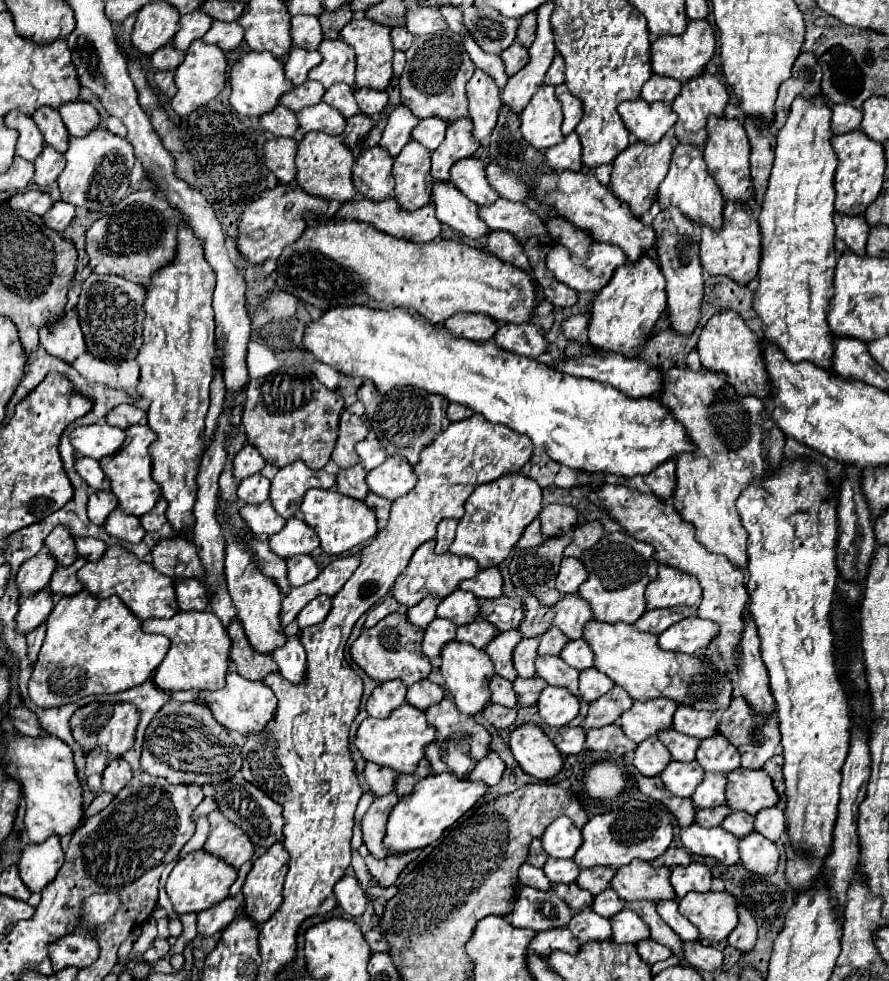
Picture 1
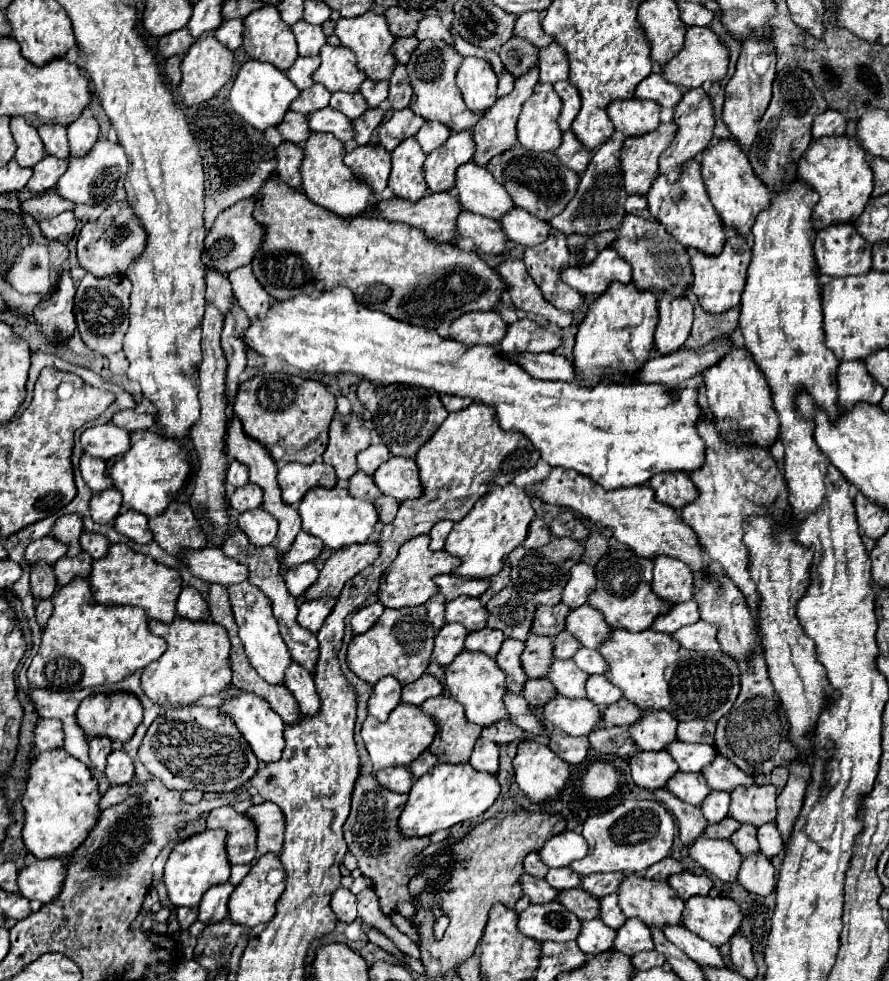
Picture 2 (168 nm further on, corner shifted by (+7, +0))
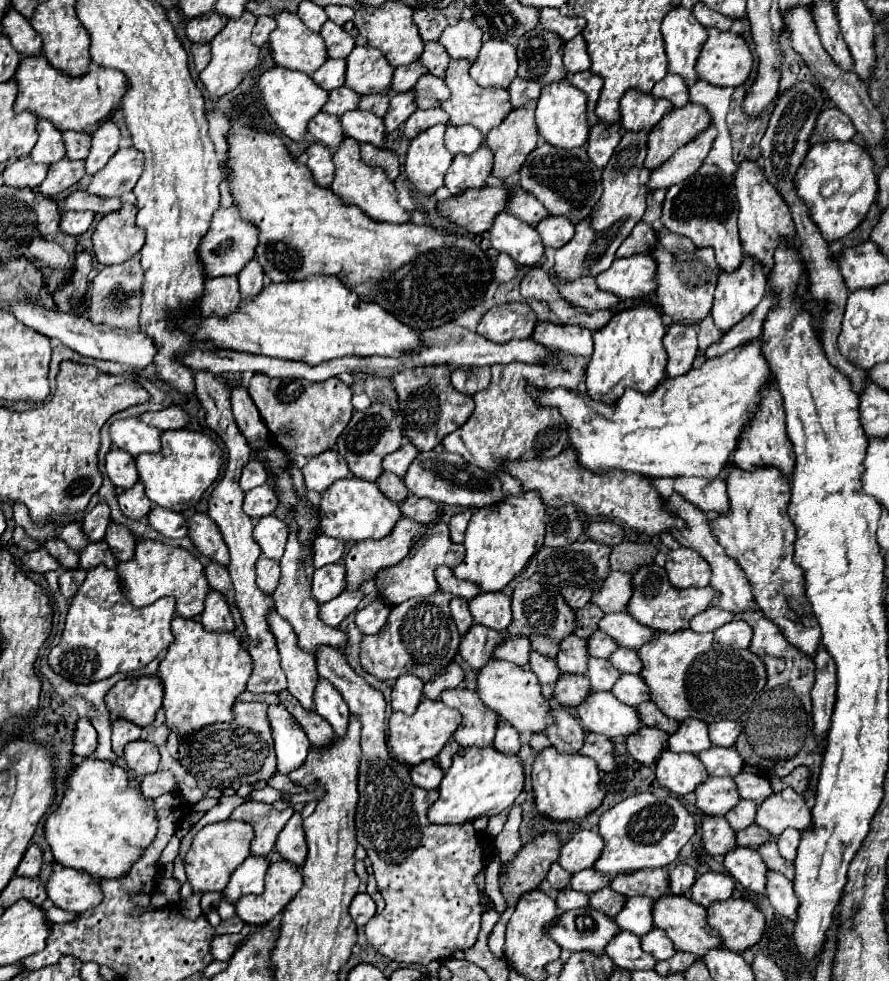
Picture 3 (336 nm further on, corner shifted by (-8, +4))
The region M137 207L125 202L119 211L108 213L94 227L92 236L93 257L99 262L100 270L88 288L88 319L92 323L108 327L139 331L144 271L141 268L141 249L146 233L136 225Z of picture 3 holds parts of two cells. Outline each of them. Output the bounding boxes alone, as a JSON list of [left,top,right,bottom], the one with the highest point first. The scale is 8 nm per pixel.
[[93,202,146,267],[88,254,144,331]]

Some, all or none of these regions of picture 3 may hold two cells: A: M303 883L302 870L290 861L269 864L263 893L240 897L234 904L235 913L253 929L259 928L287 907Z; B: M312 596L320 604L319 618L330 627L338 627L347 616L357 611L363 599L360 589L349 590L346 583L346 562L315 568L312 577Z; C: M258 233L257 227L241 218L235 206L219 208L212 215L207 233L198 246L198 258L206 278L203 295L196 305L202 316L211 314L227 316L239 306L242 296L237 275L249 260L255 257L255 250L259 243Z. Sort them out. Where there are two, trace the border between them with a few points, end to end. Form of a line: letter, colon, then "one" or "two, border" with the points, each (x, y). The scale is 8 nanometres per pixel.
A: one
B: two, border (346, 588), (337, 596), (320, 604)
C: two, border (236, 275), (224, 274), (206, 278)

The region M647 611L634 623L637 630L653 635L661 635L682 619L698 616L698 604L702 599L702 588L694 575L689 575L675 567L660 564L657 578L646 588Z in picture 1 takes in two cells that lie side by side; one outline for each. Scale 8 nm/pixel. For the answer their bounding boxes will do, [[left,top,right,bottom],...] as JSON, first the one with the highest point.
[[646,564,702,609],[634,605,698,636]]

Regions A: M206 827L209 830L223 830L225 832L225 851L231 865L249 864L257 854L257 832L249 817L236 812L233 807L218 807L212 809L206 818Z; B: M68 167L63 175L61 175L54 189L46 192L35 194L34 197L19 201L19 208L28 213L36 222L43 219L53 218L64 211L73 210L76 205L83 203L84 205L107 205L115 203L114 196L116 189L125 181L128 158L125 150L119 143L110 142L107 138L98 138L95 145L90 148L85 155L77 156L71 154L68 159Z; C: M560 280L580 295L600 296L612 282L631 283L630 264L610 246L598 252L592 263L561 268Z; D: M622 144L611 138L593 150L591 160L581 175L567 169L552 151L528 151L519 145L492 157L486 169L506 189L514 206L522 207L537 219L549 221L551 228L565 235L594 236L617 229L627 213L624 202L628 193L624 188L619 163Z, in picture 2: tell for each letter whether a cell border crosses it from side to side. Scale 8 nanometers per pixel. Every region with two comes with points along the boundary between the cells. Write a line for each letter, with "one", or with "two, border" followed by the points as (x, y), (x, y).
A: one
B: two, border (53, 189), (64, 197), (75, 205)
C: one
D: two, border (580, 175), (576, 190), (571, 199), (550, 221)

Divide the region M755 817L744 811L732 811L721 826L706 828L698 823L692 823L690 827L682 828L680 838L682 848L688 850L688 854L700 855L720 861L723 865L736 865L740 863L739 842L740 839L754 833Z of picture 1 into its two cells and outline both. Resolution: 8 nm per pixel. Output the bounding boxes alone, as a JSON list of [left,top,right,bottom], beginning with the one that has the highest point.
[[721,811,755,839],[680,822,740,866]]

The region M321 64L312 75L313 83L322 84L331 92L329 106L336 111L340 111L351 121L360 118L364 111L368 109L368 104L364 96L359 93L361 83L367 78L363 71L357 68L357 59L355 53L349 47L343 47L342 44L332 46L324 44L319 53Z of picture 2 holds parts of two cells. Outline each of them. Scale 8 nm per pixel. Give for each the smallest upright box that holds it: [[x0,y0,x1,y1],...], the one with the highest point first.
[[312,44,367,92],[329,91,369,121]]

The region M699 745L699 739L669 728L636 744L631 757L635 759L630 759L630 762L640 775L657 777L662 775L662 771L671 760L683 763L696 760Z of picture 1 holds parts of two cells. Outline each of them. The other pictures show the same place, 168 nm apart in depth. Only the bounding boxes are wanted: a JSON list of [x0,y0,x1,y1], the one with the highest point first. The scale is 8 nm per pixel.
[[656,728,700,763],[630,736,672,777]]

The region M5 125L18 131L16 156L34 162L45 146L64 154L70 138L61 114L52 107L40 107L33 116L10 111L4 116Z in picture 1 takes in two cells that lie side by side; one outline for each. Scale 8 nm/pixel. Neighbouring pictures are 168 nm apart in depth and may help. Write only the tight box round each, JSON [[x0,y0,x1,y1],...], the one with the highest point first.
[[32,107,70,154],[4,111,46,162]]

